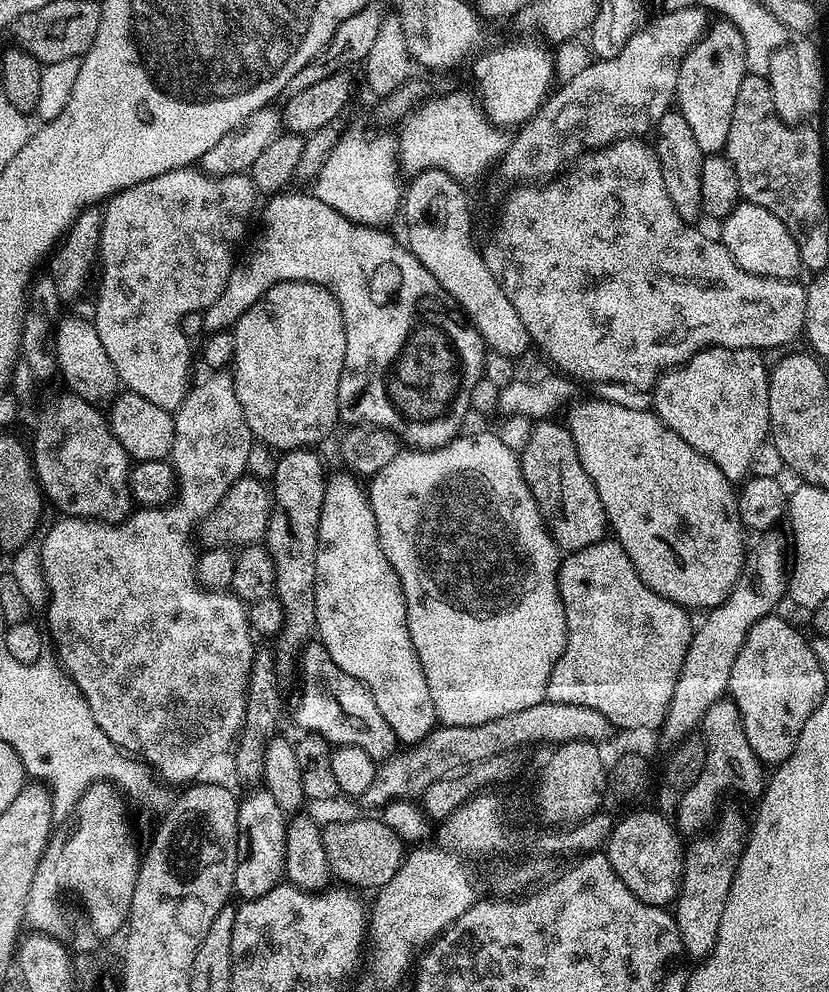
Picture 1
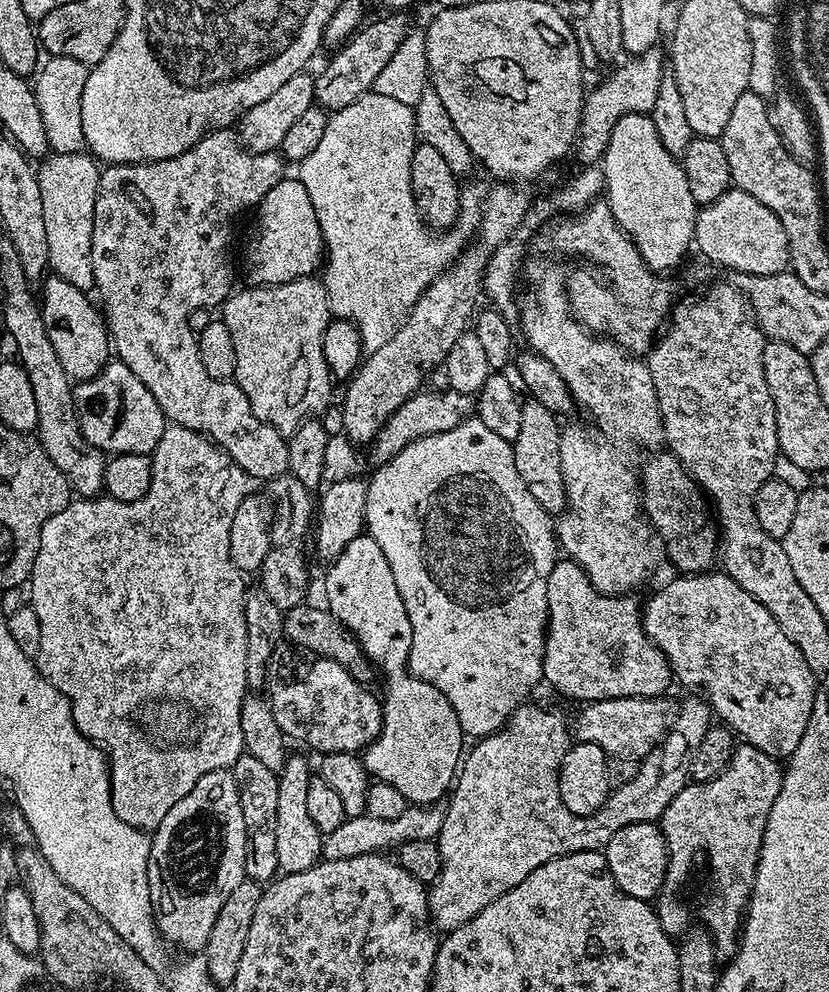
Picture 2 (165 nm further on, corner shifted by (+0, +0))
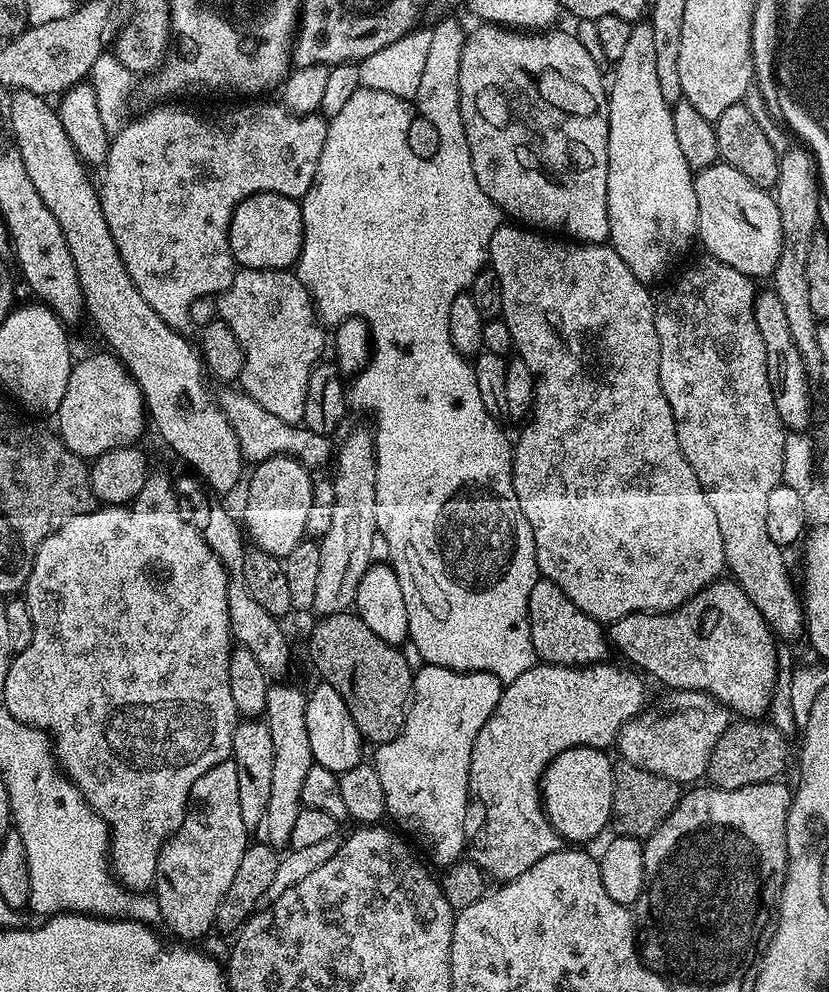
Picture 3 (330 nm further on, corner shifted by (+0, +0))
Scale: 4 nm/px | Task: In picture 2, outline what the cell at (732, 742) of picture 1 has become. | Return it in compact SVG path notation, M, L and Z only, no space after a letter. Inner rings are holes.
M737 743L732 749L732 757L726 766L726 770L722 770L722 774L718 774L712 780L702 780L699 782L690 782L680 791L678 798L674 802L670 802L670 806L666 806L663 816L660 817L658 823L660 831L664 834L666 842L666 850L668 851L668 861L666 862L666 878L660 887L660 893L656 895L654 907L658 918L662 922L662 930L666 930L666 934L673 938L683 937L684 933L690 927L688 921L688 912L693 916L693 921L699 922L703 927L708 929L712 936L712 941L716 947L717 957L721 961L727 962L736 955L738 945L742 935L742 925L744 917L748 910L748 900L752 897L752 887L754 886L754 878L756 877L756 867L760 861L760 851L762 850L762 838L766 834L766 822L770 818L770 806L774 806L774 798L778 798L778 790L782 790L782 782L784 781L784 768L781 761L775 756L767 756L762 754L762 750L758 750L753 744Z

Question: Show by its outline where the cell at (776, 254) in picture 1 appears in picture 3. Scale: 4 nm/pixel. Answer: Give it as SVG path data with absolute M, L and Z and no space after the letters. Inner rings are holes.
M723 162L695 173L694 194L698 198L698 240L704 243L703 251L747 276L771 277L774 266L778 266L778 254L782 254L782 218L778 218L775 195L750 182L742 170Z

